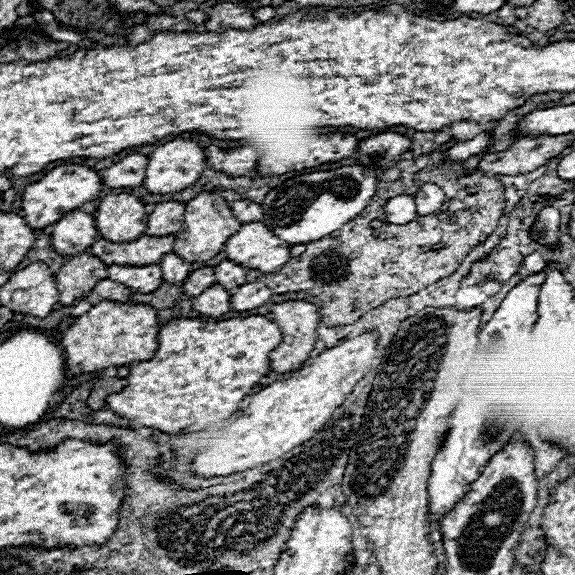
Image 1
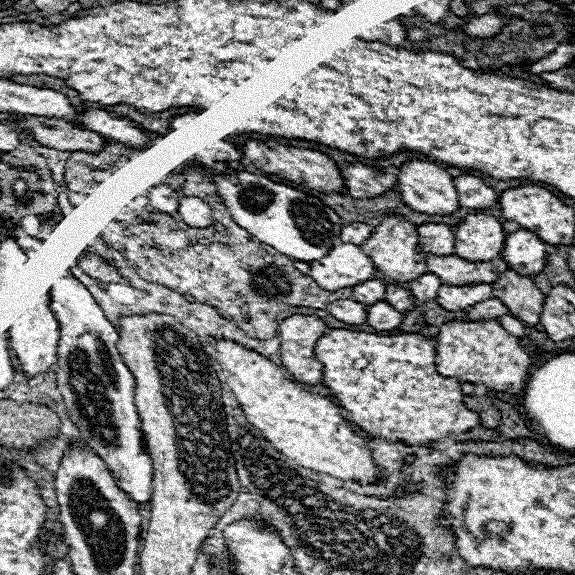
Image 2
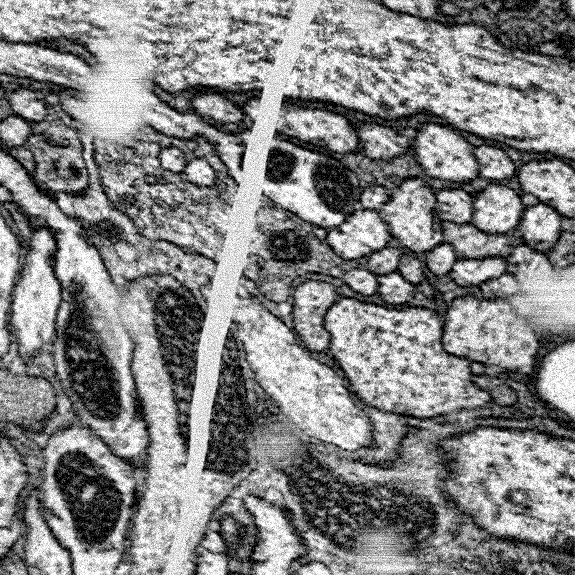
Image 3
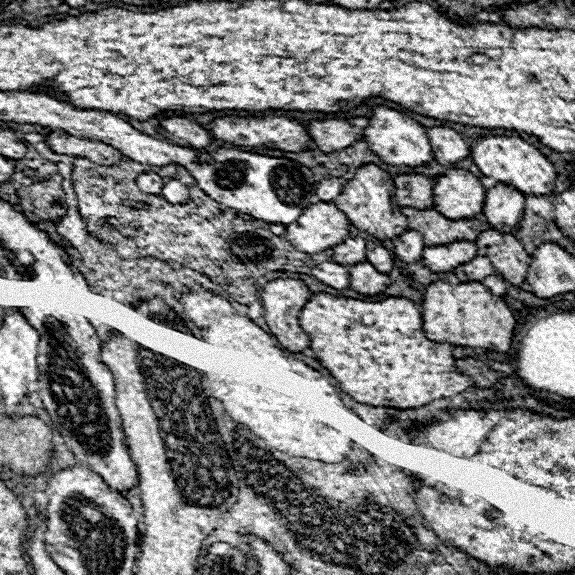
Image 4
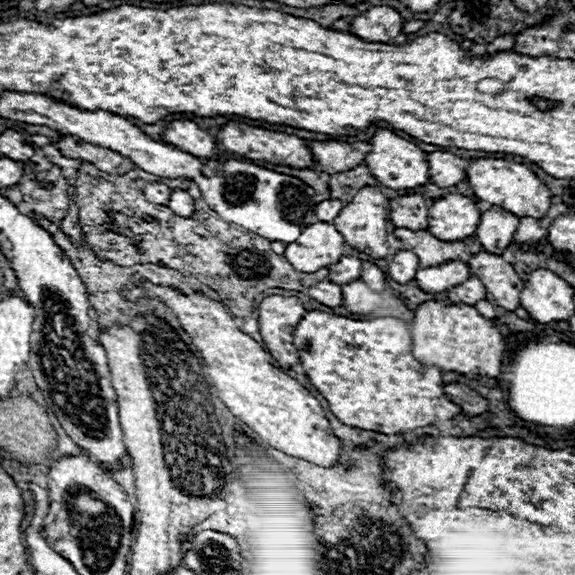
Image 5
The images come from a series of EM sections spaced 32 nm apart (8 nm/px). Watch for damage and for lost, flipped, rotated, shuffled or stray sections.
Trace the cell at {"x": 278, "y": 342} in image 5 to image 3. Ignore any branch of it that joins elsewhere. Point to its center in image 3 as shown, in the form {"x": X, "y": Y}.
{"x": 313, "y": 300}

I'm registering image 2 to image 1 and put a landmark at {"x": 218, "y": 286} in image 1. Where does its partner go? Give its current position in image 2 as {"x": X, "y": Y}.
{"x": 381, "y": 303}

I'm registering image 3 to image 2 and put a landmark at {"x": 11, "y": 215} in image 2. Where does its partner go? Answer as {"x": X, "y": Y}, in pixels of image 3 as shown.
{"x": 47, "y": 195}

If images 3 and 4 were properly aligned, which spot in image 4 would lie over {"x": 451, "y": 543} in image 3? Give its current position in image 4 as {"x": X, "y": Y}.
{"x": 435, "y": 560}

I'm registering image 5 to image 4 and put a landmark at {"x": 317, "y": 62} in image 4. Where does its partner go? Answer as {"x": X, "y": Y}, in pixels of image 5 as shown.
{"x": 330, "y": 87}

